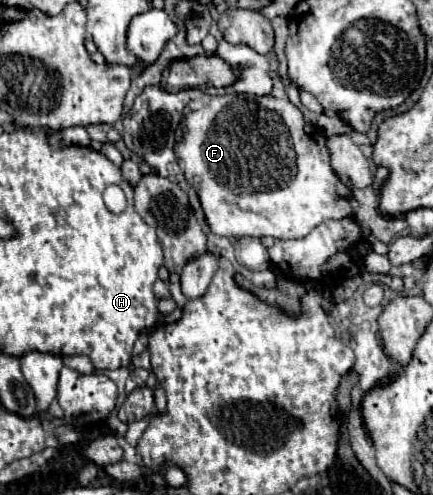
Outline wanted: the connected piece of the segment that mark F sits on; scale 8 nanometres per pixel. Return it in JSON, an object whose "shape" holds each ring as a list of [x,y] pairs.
{"shape":[[[233,93],[221,95],[221,97],[203,95],[203,97],[191,101],[185,107],[181,127],[183,129],[179,129],[179,137],[177,137],[177,143],[175,143],[175,157],[177,157],[179,167],[185,173],[185,179],[197,189],[199,199],[201,199],[201,205],[203,205],[203,211],[205,211],[205,219],[207,219],[207,223],[209,223],[209,227],[211,227],[211,231],[215,235],[223,235],[223,237],[245,237],[245,235],[249,235],[249,237],[265,237],[265,235],[271,235],[275,239],[301,239],[313,227],[317,227],[319,223],[323,223],[327,219],[345,219],[345,217],[351,217],[359,209],[359,201],[353,197],[351,187],[347,187],[337,177],[337,173],[331,167],[331,155],[329,155],[327,145],[325,145],[327,143],[327,137],[323,133],[319,133],[317,127],[307,125],[303,121],[301,111],[295,105],[291,105],[289,101],[281,101],[281,99],[275,99],[271,95],[269,97],[259,97],[259,99],[255,95],[233,95]]]}

